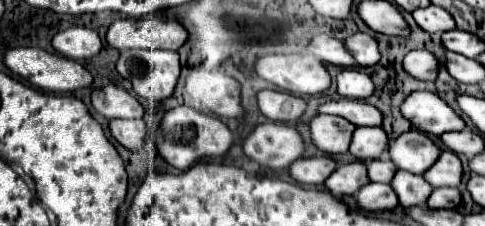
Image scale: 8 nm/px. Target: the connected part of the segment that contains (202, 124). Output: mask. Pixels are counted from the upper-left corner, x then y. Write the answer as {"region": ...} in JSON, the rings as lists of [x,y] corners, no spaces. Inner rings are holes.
{"region":[[[174,107],[162,119],[156,147],[172,167],[186,171],[206,157],[222,157],[232,147],[232,143],[234,135],[218,117],[204,115],[192,107]]]}

